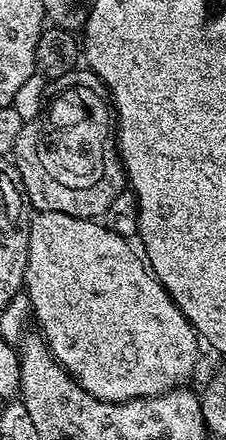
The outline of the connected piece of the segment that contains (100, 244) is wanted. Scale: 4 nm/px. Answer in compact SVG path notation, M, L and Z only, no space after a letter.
M37 212L28 221L29 253L27 254L27 270L25 271L24 295L29 298L32 319L37 319L40 335L49 345L49 353L56 358L58 364L72 376L73 381L87 394L99 398L103 402L115 402L122 404L128 400L138 400L148 396L158 396L164 392L170 392L173 388L180 388L186 383L185 380L193 372L197 364L197 344L199 337L191 326L191 322L179 310L176 302L169 297L167 290L153 275L148 263L140 255L137 256L129 249L130 241L126 237L115 234L106 228L104 223L93 218L84 216L72 216L62 212Z

